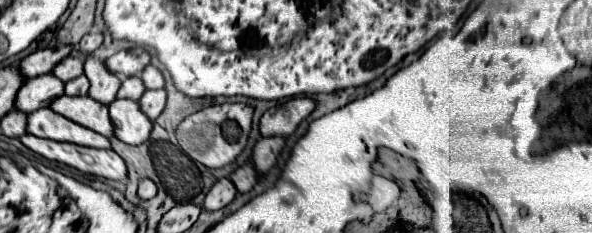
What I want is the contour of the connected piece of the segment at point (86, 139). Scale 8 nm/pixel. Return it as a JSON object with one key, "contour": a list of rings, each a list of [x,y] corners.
{"contour":[[[41,108],[29,114],[27,118],[27,134],[33,134],[37,138],[57,140],[57,142],[71,142],[79,146],[89,148],[109,148],[109,140],[93,130],[87,130],[83,126],[77,126],[75,122],[69,122],[67,118],[61,118],[59,114],[53,114],[49,108]]]}

